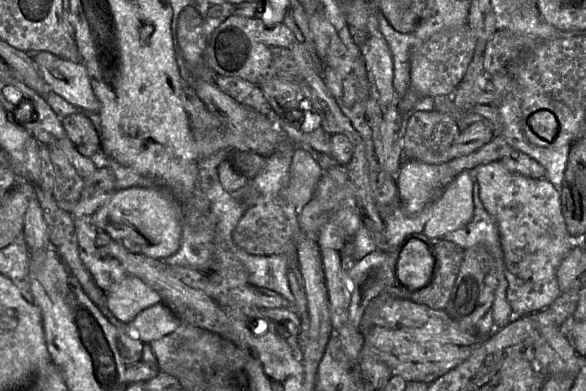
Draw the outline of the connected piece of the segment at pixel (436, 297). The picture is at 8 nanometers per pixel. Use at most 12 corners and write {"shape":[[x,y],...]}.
{"shape":[[432,246],[431,281],[402,299],[444,310],[465,249]]}

